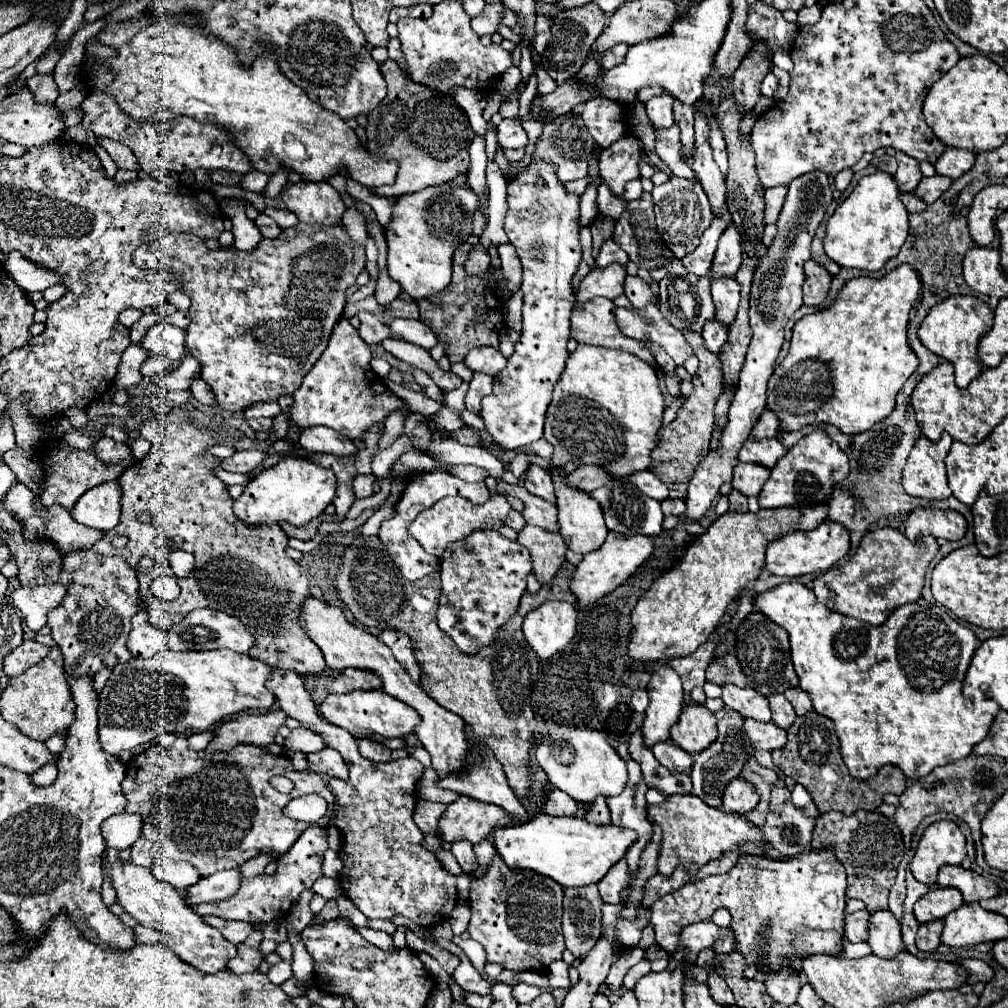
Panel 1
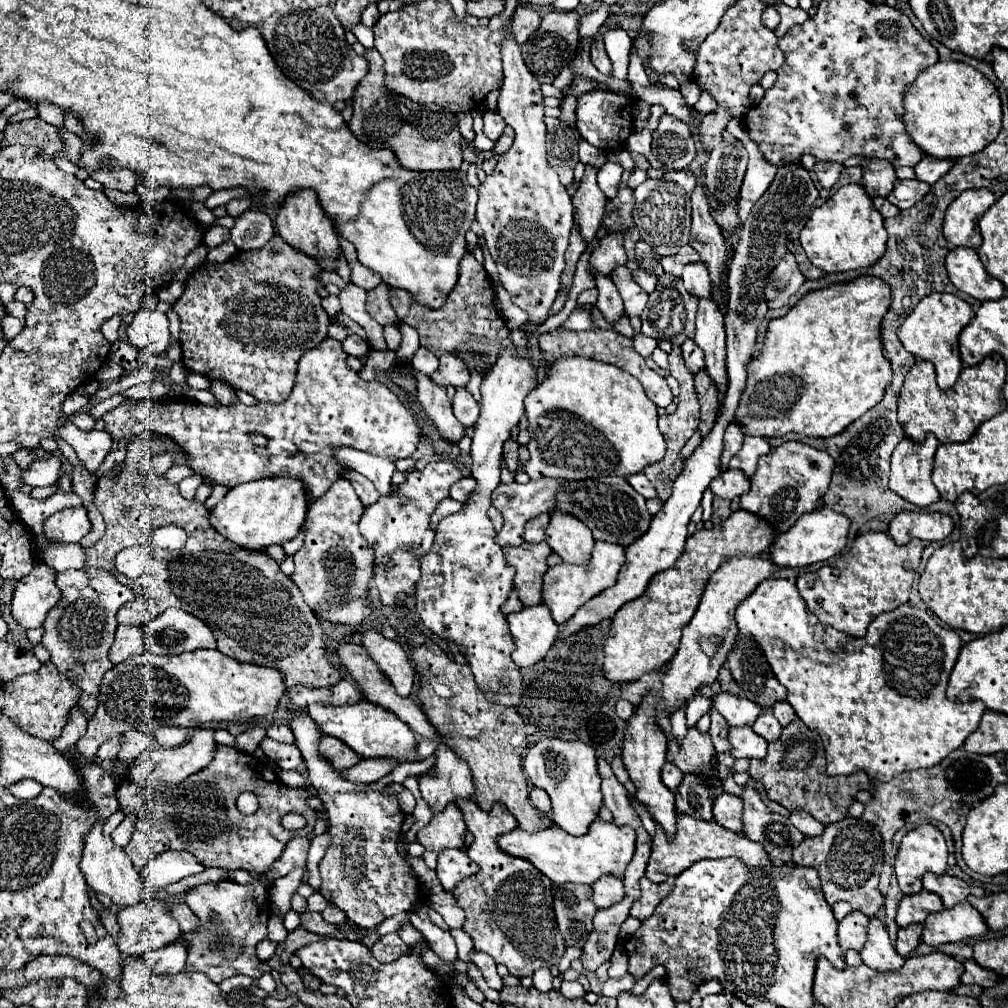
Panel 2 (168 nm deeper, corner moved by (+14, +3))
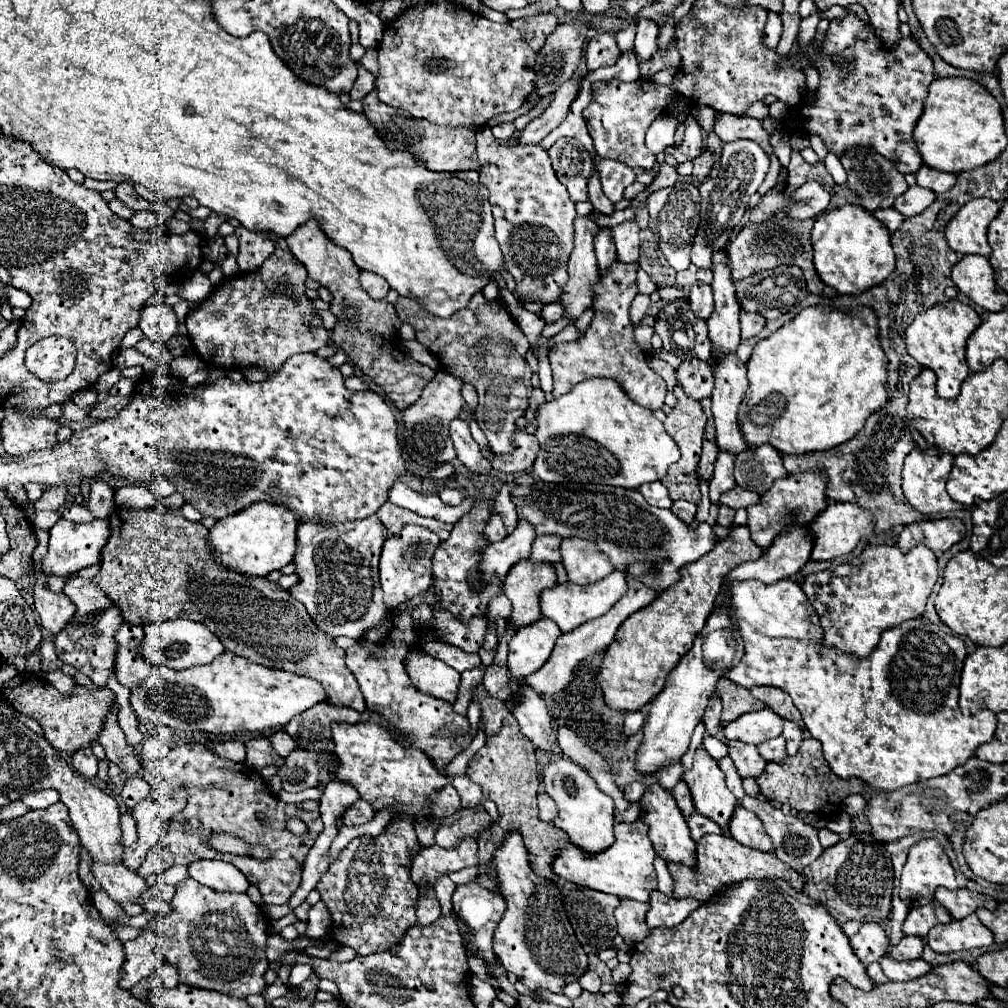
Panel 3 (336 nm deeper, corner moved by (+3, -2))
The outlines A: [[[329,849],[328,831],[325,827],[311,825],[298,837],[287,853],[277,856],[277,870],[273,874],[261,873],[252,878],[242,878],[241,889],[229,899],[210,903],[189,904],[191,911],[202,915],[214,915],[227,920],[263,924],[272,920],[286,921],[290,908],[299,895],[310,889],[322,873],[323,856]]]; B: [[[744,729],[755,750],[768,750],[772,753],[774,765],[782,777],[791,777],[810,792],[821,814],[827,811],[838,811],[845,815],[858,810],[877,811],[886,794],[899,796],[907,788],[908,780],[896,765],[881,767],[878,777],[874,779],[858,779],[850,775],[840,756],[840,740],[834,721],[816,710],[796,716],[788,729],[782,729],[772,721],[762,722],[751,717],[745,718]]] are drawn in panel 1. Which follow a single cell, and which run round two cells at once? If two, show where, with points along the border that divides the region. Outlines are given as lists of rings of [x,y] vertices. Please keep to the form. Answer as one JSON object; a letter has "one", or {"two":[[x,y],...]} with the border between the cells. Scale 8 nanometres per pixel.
{"A":"one","B":{"two":[[787,729],[785,745],[780,748],[773,748],[770,751]]}}

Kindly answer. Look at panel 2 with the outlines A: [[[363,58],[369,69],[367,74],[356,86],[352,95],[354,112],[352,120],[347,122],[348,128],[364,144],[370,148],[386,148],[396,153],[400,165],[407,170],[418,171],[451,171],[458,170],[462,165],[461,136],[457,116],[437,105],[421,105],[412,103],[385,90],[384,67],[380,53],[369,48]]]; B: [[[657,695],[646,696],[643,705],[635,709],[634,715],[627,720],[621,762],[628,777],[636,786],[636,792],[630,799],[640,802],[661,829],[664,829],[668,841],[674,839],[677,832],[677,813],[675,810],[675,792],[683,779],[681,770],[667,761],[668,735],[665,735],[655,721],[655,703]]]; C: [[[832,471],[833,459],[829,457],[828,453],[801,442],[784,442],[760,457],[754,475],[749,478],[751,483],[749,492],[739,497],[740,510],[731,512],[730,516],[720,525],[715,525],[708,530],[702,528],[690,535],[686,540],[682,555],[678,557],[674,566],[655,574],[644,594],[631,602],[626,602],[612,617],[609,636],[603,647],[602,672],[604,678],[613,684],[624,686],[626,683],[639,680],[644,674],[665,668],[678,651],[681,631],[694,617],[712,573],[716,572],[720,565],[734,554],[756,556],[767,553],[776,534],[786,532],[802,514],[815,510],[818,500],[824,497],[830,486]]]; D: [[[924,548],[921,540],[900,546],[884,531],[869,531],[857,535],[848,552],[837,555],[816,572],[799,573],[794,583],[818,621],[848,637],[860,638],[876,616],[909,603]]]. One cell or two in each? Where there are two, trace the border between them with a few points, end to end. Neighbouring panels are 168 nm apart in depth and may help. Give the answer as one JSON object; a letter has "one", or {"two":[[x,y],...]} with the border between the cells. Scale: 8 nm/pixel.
{"A":"one","B":{"two":[[666,760],[660,771],[661,781],[674,793]]},"C":{"two":[[740,509],[745,509],[764,519],[776,533]]},"D":"one"}

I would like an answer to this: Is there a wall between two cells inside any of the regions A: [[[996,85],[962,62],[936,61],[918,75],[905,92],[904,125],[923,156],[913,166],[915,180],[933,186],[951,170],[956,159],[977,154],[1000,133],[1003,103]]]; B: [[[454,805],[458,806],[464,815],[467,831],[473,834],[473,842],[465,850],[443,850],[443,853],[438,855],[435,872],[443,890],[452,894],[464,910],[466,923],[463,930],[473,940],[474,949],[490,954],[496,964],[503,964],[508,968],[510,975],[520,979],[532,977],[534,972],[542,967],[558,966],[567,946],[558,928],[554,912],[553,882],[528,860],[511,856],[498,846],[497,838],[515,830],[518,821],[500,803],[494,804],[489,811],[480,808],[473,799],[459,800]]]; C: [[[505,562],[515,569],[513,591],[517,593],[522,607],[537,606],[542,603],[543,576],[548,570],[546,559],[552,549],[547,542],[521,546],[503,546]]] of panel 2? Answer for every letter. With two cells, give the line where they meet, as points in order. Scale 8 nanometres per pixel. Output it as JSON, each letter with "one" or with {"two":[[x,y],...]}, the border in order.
{"A":{"two":[[923,155],[932,155],[953,161]]},"B":{"two":[[465,850],[465,853],[478,867],[478,870],[464,878],[454,888],[454,894]]},"C":"one"}

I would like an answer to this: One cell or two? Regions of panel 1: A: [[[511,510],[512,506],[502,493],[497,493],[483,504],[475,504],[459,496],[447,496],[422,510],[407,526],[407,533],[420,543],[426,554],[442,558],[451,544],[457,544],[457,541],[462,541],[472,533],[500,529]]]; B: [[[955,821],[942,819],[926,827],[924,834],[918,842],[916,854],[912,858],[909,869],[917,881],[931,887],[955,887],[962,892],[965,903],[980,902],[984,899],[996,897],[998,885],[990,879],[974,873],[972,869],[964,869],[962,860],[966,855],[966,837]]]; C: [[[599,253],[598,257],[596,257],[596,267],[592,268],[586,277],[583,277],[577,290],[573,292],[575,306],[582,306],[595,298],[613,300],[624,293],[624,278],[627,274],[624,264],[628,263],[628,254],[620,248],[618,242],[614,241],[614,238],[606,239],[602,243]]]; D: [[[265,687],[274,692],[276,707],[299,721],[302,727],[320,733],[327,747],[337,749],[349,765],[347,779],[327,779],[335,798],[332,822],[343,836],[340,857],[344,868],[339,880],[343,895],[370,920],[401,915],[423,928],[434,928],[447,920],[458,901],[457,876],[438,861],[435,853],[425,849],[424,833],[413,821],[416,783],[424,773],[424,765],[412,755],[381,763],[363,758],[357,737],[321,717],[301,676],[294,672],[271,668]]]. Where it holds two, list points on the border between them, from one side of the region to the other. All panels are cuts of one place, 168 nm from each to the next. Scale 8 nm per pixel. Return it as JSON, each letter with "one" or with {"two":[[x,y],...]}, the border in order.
{"A":"one","B":{"two":[[959,865],[943,864],[937,872],[936,884]]},"C":{"two":[[623,265],[621,263],[612,263],[605,267],[596,267]]},"D":"one"}

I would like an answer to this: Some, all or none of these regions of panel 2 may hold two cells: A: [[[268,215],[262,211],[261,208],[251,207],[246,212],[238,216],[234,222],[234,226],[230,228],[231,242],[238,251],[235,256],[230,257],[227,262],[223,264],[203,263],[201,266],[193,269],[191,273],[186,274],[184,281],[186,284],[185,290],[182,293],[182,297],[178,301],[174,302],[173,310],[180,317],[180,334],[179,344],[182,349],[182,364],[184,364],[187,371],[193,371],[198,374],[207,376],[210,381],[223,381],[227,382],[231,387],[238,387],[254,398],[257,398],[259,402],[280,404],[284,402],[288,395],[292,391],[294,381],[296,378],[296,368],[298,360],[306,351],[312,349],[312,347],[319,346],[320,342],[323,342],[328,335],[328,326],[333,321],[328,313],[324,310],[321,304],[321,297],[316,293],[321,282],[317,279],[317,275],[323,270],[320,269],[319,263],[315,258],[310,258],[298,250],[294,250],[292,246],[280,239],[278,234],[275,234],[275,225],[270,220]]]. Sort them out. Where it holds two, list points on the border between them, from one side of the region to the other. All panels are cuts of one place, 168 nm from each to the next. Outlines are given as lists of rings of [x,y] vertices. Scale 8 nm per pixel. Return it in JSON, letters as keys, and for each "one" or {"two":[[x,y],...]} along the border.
{"A":{"two":[[275,234],[265,244],[257,248],[238,252]]}}

